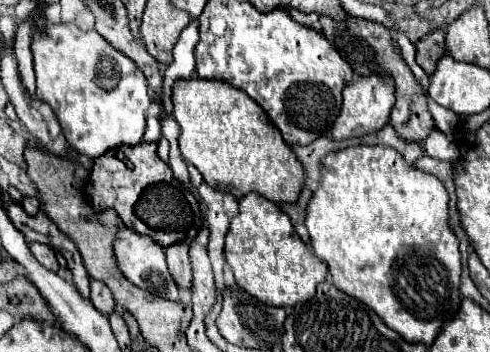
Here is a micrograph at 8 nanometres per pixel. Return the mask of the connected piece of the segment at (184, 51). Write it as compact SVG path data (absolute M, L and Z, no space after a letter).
M190 22L180 34L178 44L174 46L174 62L168 64L162 80L162 108L164 112L172 112L172 84L180 78L192 78L194 74L194 46L198 42L196 22Z

